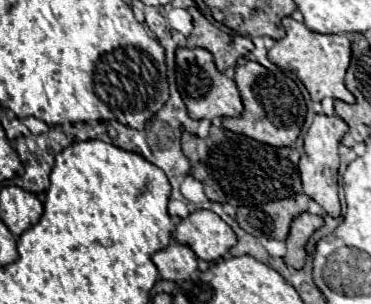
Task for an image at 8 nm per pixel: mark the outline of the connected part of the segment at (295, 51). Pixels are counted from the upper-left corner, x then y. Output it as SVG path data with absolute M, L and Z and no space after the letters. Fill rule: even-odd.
M291 17L283 19L283 27L285 27L287 35L283 39L275 41L275 47L269 49L269 61L281 69L295 73L299 77L299 81L307 87L313 101L331 97L331 99L341 99L345 103L355 103L355 97L345 87L345 71L351 61L349 39L345 35L315 33Z

